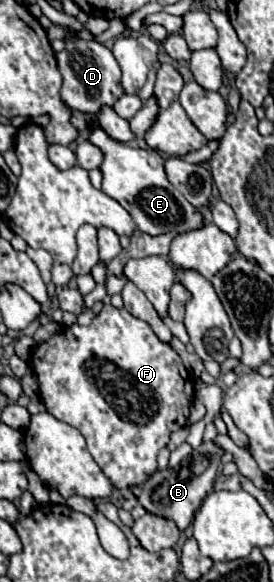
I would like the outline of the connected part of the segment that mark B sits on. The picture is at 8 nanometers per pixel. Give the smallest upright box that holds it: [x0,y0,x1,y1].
[139,442,223,532]

